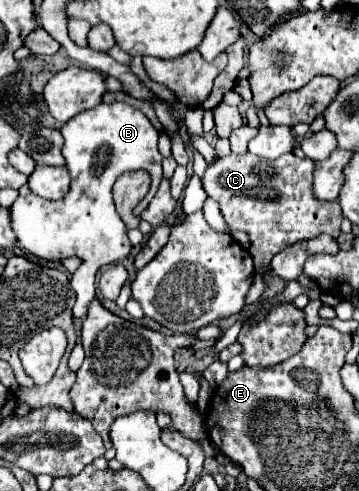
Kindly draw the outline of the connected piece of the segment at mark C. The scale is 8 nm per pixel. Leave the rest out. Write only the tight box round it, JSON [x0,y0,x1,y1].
[203,153,343,271]

